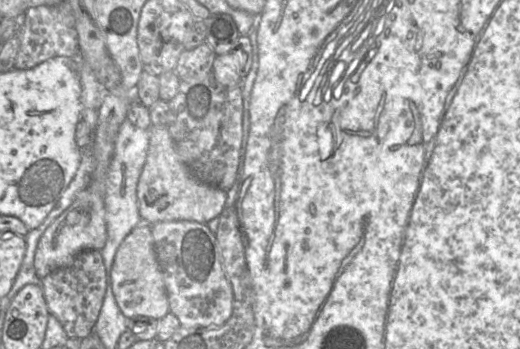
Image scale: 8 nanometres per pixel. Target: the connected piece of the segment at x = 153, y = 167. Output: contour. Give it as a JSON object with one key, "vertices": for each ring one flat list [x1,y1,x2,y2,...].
{"vertices":[[165,125,148,129,149,147,137,185,138,209,142,222,152,225,161,221,196,221,207,223,219,217,225,208,227,191,197,180,181,159]]}

